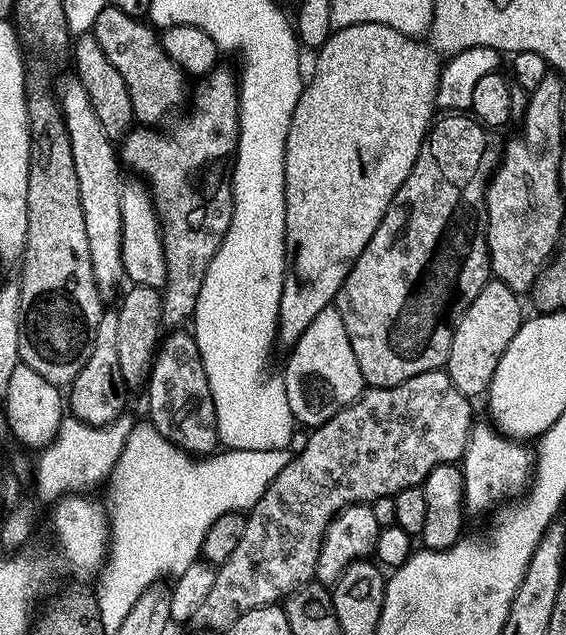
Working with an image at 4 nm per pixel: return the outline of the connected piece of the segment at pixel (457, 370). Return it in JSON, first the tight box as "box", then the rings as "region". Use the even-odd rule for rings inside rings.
{"box":[444,278,521,398],"region":[[[491,278],[479,290],[475,302],[467,306],[453,330],[451,350],[444,371],[449,373],[451,382],[463,395],[470,398],[484,397],[493,381],[495,370],[501,361],[501,355],[511,346],[511,338],[521,328],[521,304],[518,293],[512,292],[503,281]]]}

